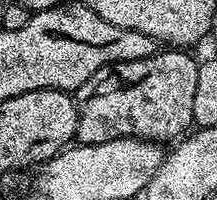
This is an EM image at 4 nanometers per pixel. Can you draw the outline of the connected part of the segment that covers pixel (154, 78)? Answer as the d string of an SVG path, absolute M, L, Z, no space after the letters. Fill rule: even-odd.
M159 49L149 57L116 63L113 69L93 76L81 89L83 99L78 100L79 124L75 130L78 142L178 140L192 126L193 97L197 90L199 63L187 54L191 53L183 49Z

